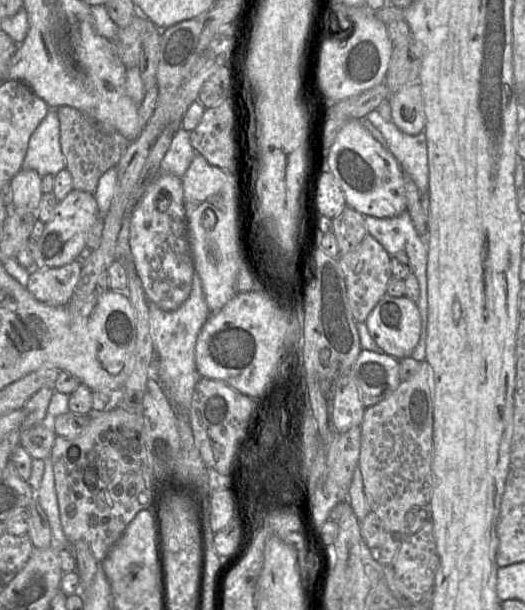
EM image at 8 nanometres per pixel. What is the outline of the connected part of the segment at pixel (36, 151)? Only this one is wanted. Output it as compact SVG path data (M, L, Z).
M50 109L32 133L22 166L24 169L37 171L41 177L56 175L60 170L66 169L56 109Z

